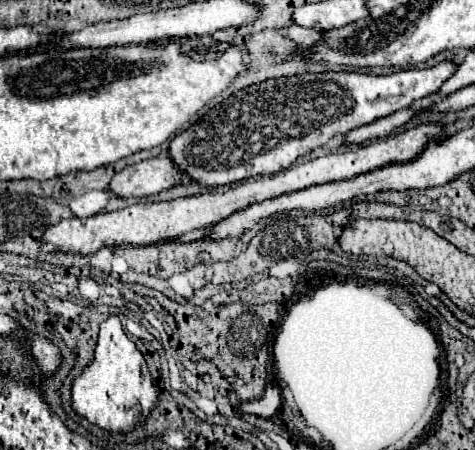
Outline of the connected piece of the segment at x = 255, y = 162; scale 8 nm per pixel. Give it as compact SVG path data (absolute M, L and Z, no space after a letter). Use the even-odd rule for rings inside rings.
M440 62L426 70L398 70L386 76L358 74L358 72L322 72L322 74L300 74L290 78L276 78L254 84L240 90L206 112L196 124L172 138L168 154L174 166L200 186L224 186L240 180L248 180L262 174L278 174L294 164L296 158L324 146L330 138L346 134L354 128L366 126L378 118L390 116L402 108L408 108L414 100L434 94L454 72L452 62Z

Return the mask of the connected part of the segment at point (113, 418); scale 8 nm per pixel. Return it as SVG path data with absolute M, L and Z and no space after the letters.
M110 316L100 324L94 358L84 366L82 374L72 382L72 410L86 418L90 424L108 432L132 432L136 428L136 406L152 412L158 406L158 390L148 372L144 354L124 334L118 316Z

